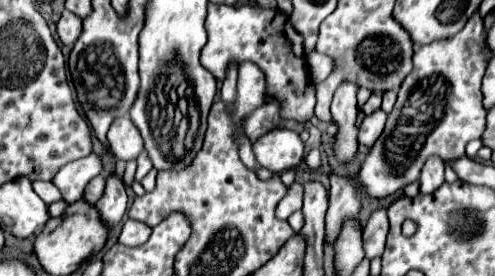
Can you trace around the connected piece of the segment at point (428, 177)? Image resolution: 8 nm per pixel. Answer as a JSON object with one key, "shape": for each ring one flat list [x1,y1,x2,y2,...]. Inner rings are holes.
{"shape":[[431,156,423,170,421,170,421,192,427,194,427,192,435,192,443,182,443,170,445,170,445,162,439,158,439,156]]}

